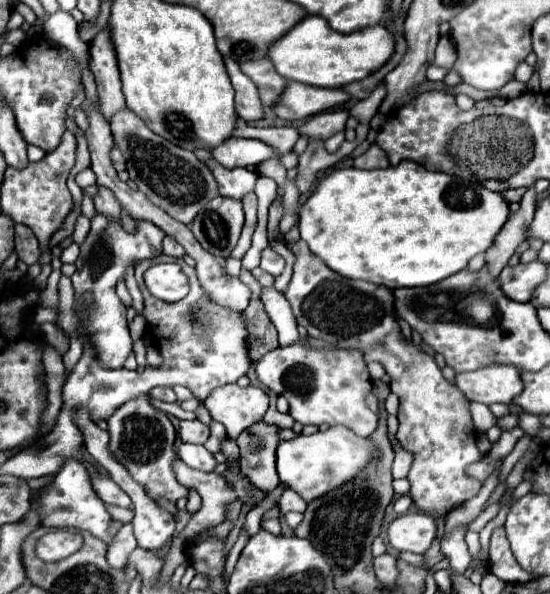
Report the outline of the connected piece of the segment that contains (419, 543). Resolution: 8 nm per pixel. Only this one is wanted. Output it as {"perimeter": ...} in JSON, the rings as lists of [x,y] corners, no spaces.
{"perimeter":[[[412,511],[388,525],[388,541],[396,551],[424,553],[436,537],[436,521],[428,513]]]}

